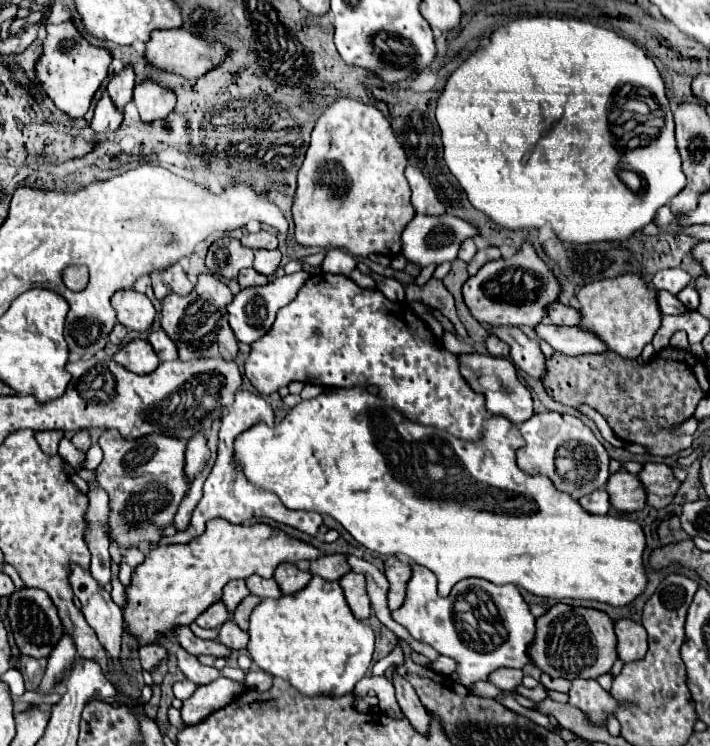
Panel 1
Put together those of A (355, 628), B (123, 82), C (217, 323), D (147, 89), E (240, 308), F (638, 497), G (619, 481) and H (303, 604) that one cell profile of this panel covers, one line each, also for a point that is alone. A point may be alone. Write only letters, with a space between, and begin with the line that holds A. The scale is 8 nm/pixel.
A H
B
C
D
E
F G

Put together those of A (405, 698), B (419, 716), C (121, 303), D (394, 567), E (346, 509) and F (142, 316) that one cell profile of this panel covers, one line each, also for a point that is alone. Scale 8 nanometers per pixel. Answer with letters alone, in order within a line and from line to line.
A B
C F
D
E

